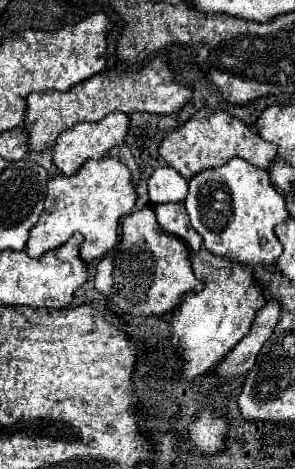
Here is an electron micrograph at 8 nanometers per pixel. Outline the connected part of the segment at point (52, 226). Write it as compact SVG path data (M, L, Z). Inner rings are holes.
M118 158L86 160L84 166L72 176L54 176L48 180L48 194L44 202L44 212L40 214L36 226L32 226L26 242L26 254L38 258L46 250L54 250L64 244L74 232L84 236L82 242L82 262L90 264L102 258L118 240L118 222L122 216L130 214L136 202L136 190L130 184L130 170Z

